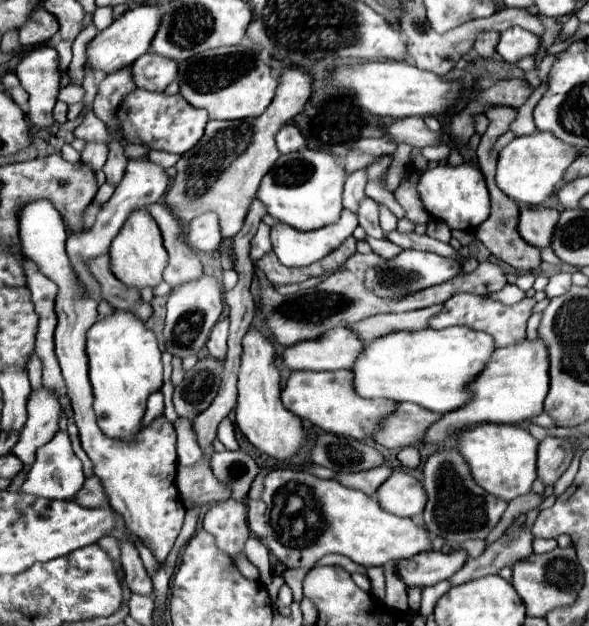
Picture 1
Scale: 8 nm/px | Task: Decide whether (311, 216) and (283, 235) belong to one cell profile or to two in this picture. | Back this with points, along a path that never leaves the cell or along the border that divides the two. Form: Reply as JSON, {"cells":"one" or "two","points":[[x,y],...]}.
{"cells":"two","points":[[277,222],[286,223],[286,225],[298,231],[315,231],[330,225],[330,223],[335,223],[340,218],[343,208]]}

